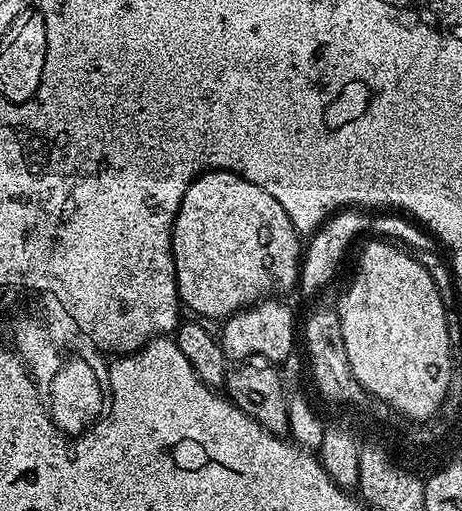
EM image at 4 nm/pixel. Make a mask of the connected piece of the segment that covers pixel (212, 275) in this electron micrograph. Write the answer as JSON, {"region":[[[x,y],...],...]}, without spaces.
{"region":[[[207,170],[187,188],[173,221],[177,296],[186,311],[194,310],[194,315],[205,320],[224,320],[267,298],[285,296],[292,286],[294,289],[298,285],[302,257],[302,235],[283,212],[279,200],[271,192],[263,192],[259,184],[251,184],[251,180],[243,180],[229,170]]]}

